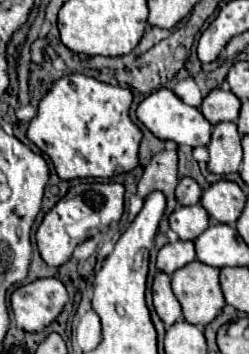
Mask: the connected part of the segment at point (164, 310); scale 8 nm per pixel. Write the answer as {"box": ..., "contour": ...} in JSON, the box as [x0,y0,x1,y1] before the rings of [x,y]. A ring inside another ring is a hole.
{"box":[153,271,183,327],"contour":[[[159,271],[153,281],[153,305],[155,305],[157,315],[163,319],[165,327],[183,319],[179,301],[175,299],[175,293],[171,291],[171,277],[163,271]]]}

